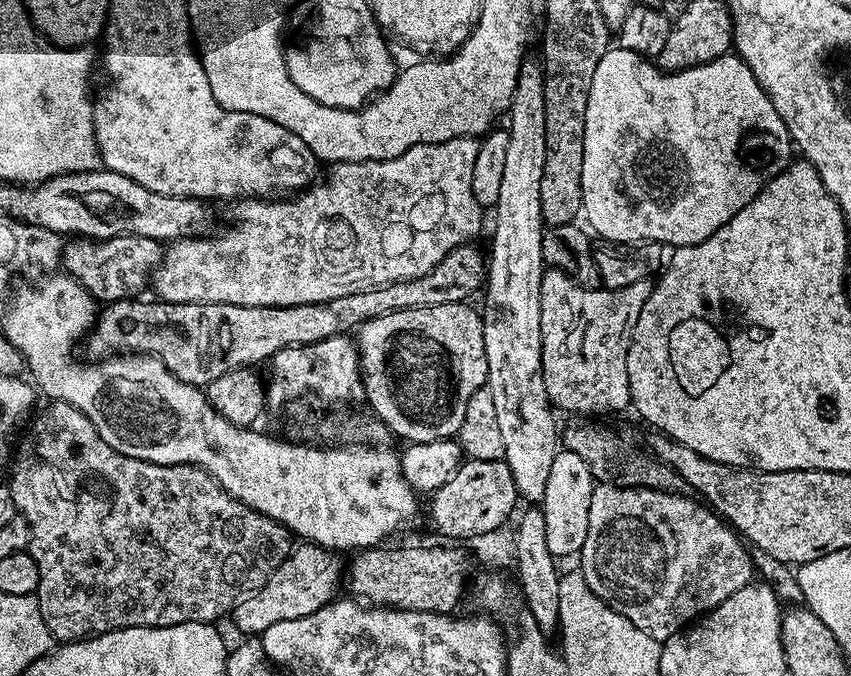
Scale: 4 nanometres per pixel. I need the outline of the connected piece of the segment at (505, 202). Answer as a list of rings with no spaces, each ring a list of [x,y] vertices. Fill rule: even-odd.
[[[525,58],[520,63],[518,70],[518,78],[514,86],[514,94],[512,95],[512,105],[508,107],[506,113],[506,131],[510,138],[510,143],[506,149],[506,162],[504,163],[504,173],[502,174],[502,182],[498,193],[498,202],[494,209],[496,215],[496,229],[492,232],[492,256],[486,260],[486,287],[483,289],[484,308],[482,307],[482,319],[484,322],[484,345],[486,346],[486,362],[488,363],[488,383],[487,388],[490,394],[494,394],[494,407],[498,413],[498,427],[502,430],[502,439],[506,446],[504,451],[505,462],[510,466],[510,474],[514,474],[514,486],[516,487],[516,495],[524,502],[540,502],[543,501],[546,494],[546,486],[550,482],[550,470],[554,466],[554,458],[558,451],[558,424],[556,428],[556,420],[552,401],[546,394],[546,382],[542,374],[542,310],[540,309],[540,287],[542,286],[542,278],[546,271],[544,263],[544,255],[542,254],[542,238],[546,231],[544,215],[542,214],[542,174],[546,170],[546,98],[544,97],[544,65],[539,59]]]

